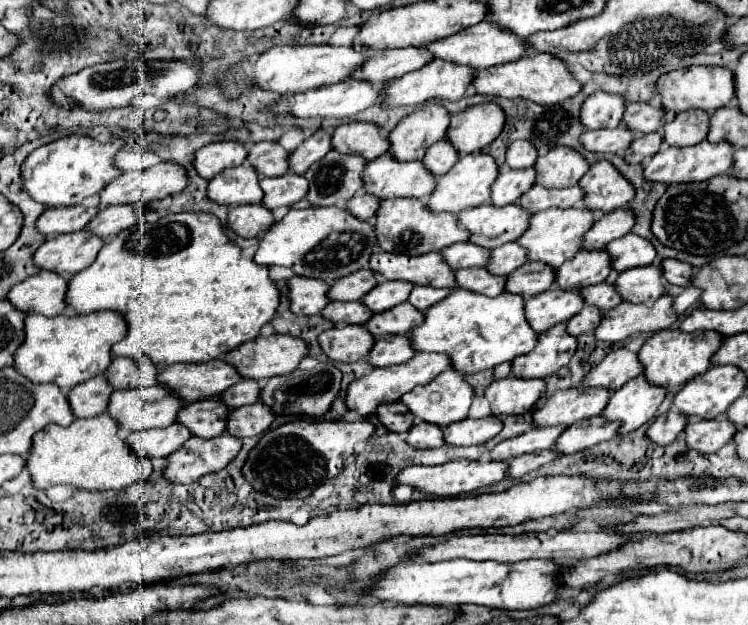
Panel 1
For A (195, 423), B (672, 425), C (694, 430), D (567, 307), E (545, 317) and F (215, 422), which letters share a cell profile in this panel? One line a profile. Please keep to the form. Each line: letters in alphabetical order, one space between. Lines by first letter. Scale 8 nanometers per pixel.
A F
B
C
D E

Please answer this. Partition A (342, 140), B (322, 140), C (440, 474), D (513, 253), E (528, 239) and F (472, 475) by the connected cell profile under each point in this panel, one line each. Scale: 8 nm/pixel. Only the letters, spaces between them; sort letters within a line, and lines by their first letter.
A
B
C F
D
E

